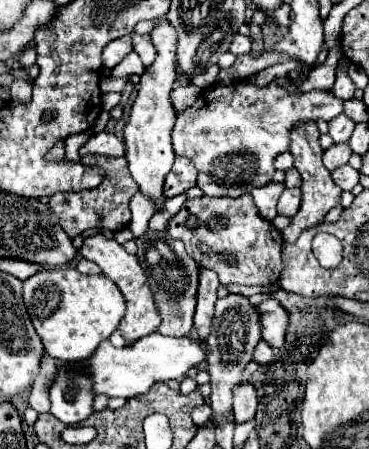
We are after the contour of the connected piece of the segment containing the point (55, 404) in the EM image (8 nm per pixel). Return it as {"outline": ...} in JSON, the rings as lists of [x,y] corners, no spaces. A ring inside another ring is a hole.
{"outline":[[[64,371],[64,375],[60,375],[54,387],[50,389],[50,401],[50,413],[56,419],[66,425],[76,425],[88,419],[88,415],[92,413],[92,381],[86,375],[74,371],[72,375],[68,375],[68,371]]]}

